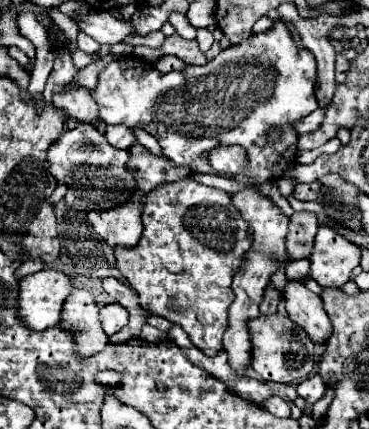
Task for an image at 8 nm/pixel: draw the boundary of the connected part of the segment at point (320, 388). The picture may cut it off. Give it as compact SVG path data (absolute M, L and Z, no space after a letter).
M312 375L310 379L306 379L306 381L302 381L298 385L298 395L304 397L308 405L312 405L314 401L322 399L324 393L326 393L326 385L324 385L324 381L322 381L320 375Z

